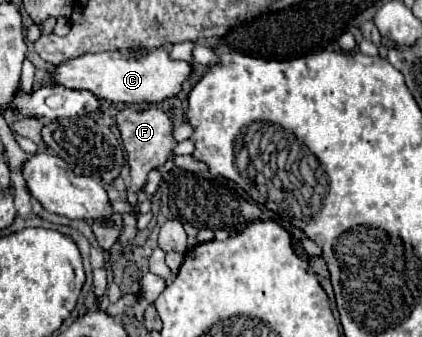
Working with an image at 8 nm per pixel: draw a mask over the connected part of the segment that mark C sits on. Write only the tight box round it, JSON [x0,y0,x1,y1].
[52,48,190,104]

